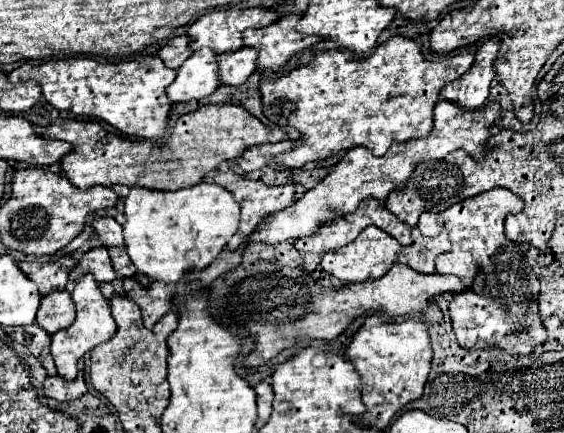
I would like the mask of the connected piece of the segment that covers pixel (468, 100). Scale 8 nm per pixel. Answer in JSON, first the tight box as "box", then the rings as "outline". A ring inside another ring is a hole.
{"box":[439,38,499,110],"outline":[[[497,38],[485,40],[475,54],[475,62],[473,62],[471,70],[467,74],[463,74],[463,78],[447,84],[441,90],[439,98],[457,104],[463,110],[477,110],[477,108],[485,106],[485,102],[489,98],[491,82],[495,78],[493,62],[495,62],[497,50],[499,50]]]}

